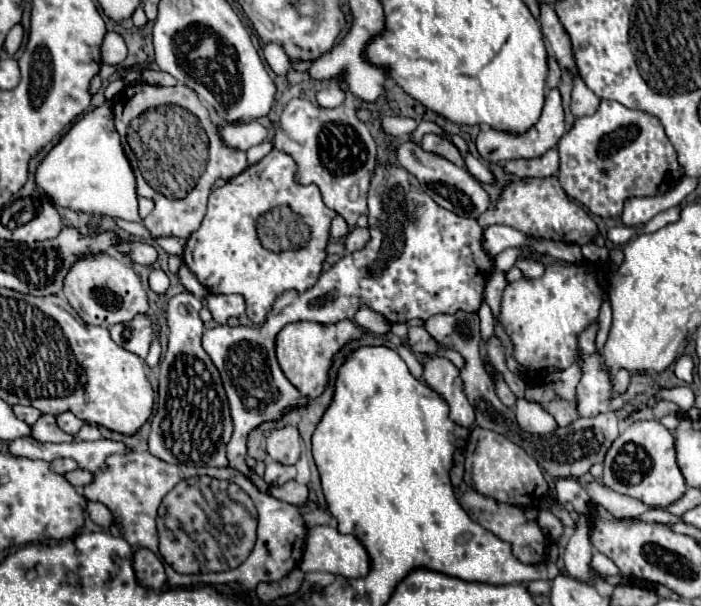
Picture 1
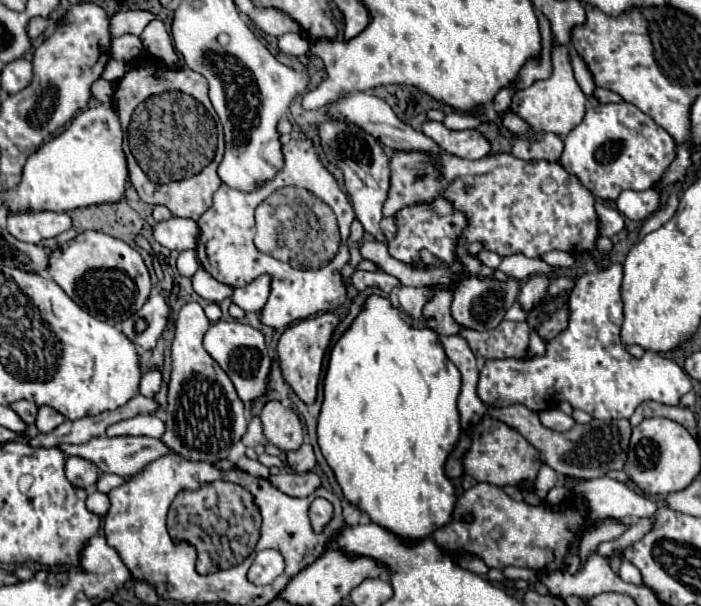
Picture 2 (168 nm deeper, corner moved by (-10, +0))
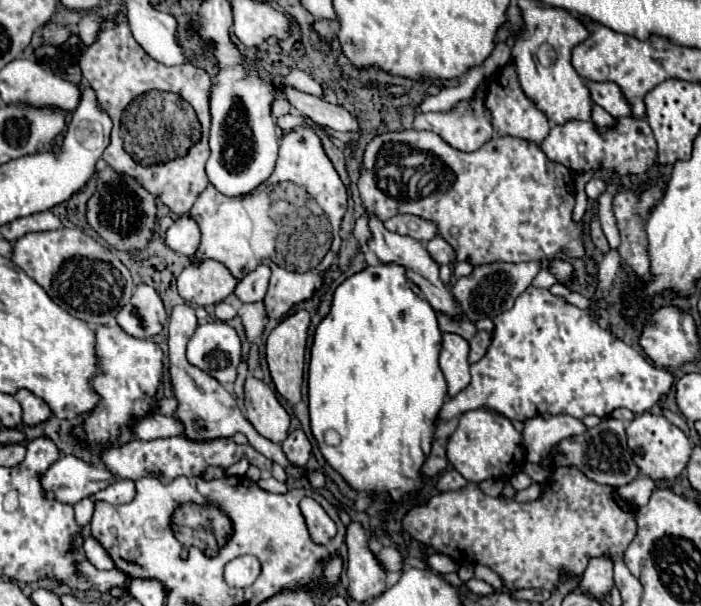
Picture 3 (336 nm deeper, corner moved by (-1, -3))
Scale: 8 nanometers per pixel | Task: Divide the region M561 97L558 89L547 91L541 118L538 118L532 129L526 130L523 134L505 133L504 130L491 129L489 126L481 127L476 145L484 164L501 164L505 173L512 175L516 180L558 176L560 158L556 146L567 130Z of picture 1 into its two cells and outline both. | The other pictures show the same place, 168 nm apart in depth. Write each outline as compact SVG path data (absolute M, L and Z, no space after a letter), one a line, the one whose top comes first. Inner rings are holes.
M558 89L547 91L545 105L541 112L541 118L530 130L523 134L505 133L504 130L491 129L489 126L481 127L477 135L477 151L482 157L484 164L504 165L504 163L516 159L533 159L541 157L556 148L559 140L566 133L565 112L561 103L561 94Z
M557 148L550 149L545 155L533 159L516 159L504 163L505 173L513 179L545 179L558 176L560 158Z

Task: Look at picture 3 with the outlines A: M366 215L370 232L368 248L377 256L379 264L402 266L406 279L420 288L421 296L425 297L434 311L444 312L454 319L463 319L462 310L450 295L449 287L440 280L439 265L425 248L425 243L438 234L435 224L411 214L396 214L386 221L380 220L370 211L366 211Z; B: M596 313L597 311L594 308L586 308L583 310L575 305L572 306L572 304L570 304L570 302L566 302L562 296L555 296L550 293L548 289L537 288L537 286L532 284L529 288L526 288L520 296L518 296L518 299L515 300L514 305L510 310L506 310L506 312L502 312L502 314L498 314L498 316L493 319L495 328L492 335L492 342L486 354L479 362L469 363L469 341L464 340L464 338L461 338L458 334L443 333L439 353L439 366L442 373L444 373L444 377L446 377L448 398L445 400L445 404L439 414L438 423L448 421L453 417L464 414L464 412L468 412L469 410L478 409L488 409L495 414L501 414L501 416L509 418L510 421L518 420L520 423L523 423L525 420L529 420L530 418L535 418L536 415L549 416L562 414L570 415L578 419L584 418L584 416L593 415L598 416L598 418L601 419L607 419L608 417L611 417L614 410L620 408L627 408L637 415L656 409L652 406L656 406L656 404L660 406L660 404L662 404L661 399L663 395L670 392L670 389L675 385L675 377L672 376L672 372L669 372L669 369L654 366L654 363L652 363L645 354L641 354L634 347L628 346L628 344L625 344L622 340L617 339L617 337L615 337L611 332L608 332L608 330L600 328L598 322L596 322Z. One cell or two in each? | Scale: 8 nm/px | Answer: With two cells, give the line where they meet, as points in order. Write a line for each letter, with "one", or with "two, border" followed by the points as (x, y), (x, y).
A: two, border (383, 221), (382, 223), (390, 231), (409, 235), (424, 243)
B: two, border (471, 363), (469, 365), (469, 382), (459, 392), (448, 398)

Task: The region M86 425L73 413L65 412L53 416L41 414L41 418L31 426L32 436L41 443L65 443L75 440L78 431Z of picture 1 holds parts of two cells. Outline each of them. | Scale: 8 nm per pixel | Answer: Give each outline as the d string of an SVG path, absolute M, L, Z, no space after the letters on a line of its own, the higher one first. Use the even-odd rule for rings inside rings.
M65 412L56 416L57 426L65 433L76 436L78 431L86 425L84 421L81 421L78 417L75 417L73 413Z
M41 414L41 418L31 426L32 436L41 443L65 443L75 440L74 435L65 433L57 426L56 416Z

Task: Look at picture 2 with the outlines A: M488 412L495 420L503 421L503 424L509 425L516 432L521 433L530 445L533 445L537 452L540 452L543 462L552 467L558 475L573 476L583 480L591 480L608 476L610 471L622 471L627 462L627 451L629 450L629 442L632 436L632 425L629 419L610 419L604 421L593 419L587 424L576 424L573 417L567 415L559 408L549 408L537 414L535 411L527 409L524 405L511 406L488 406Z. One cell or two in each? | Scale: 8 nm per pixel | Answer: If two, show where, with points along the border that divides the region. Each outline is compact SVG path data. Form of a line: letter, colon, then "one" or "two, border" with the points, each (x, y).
A: two, border (538, 414), (538, 420), (553, 430), (563, 432), (575, 424)

